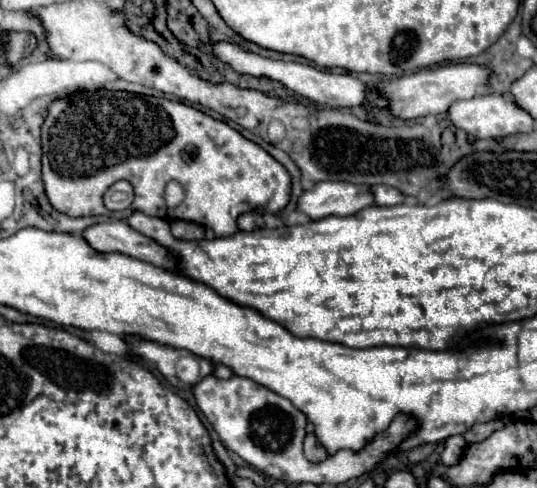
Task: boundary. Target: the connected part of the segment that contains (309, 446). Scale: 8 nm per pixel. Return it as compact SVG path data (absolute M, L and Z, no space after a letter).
M308 433L306 439L304 439L304 455L312 463L320 463L320 461L324 461L328 457L326 451L324 451L324 447L320 447L320 443L318 443L318 439L316 439L314 433Z

